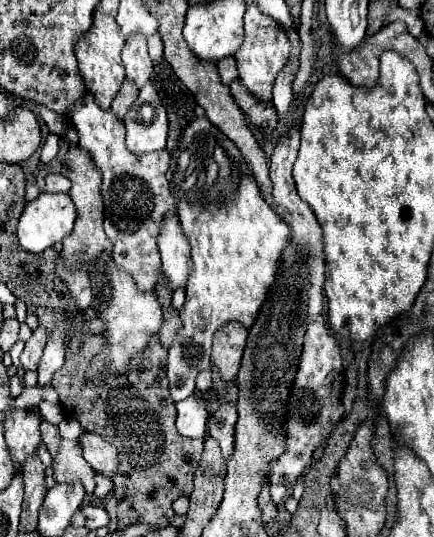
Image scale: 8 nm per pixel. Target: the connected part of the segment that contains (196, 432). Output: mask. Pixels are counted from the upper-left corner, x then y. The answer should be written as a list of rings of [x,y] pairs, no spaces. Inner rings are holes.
[[[189,396],[181,402],[177,402],[175,406],[177,406],[179,434],[187,436],[187,438],[203,438],[205,430],[207,430],[207,418],[209,418],[205,404],[199,398]]]

